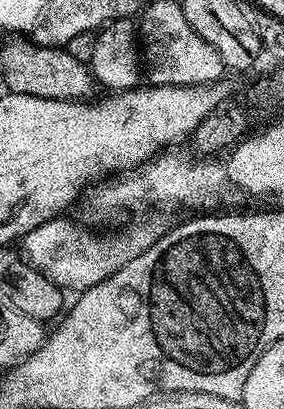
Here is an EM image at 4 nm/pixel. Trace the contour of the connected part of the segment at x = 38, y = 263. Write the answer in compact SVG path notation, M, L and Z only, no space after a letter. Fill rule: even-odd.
M146 214L143 220L134 220L127 228L119 232L89 232L81 228L74 220L55 218L46 220L36 230L32 230L20 241L20 252L27 264L32 265L37 272L42 272L58 288L67 293L81 294L87 292L92 286L104 282L116 270L128 266L132 258L144 254L148 246L168 231L165 215ZM70 291L70 292L69 292Z

